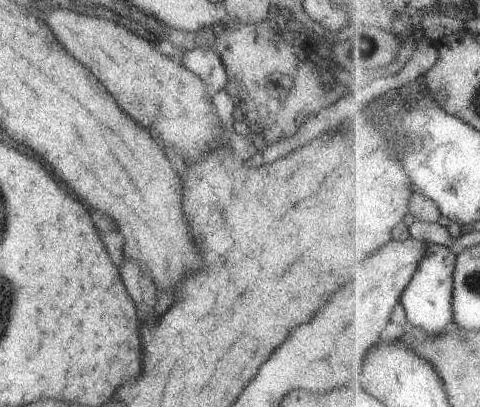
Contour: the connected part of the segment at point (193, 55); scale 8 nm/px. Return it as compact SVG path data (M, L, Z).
M195 48L184 51L181 64L195 72L206 84L214 86L215 90L226 88L226 82L228 82L226 68L212 48Z

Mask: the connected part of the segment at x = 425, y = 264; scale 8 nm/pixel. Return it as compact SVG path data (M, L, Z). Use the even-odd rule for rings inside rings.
M431 244L422 260L412 284L408 286L402 304L406 308L409 325L416 326L429 334L446 334L448 326L456 326L454 294L456 288L456 269L459 255L450 246Z

